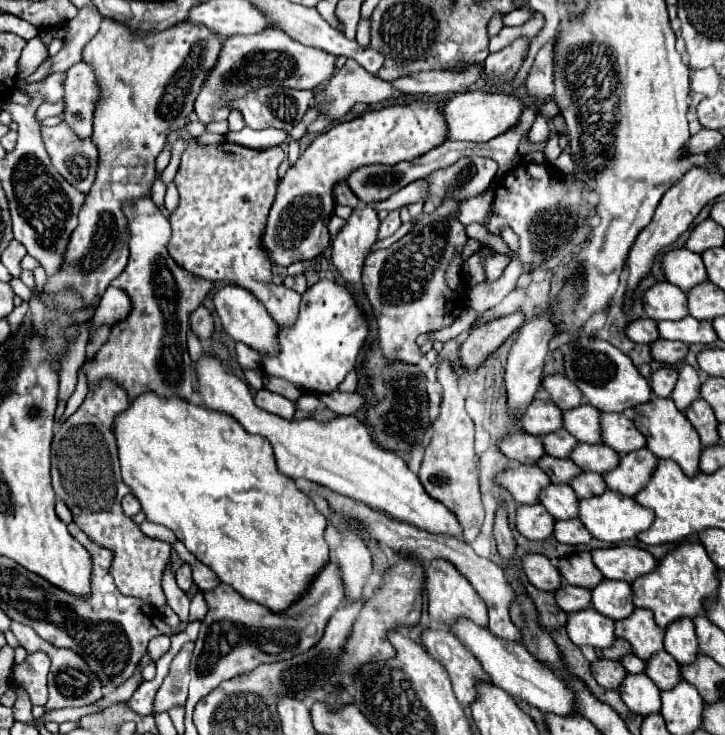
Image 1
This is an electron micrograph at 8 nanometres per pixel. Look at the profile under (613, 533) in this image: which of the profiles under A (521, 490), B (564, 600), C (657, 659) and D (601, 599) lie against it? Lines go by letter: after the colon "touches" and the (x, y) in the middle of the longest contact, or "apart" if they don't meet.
A: apart
B: apart
C: apart
D: apart

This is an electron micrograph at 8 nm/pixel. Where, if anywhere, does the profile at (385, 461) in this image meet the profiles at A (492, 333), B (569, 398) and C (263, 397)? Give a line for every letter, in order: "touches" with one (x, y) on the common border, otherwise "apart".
A: apart
B: apart
C: touches (270, 412)

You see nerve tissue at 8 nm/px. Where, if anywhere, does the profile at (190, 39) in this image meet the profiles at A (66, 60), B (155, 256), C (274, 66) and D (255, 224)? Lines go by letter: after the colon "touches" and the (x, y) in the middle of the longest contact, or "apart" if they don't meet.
A: touches (91, 39)
B: touches (128, 231)
C: touches (207, 77)
D: touches (172, 132)

